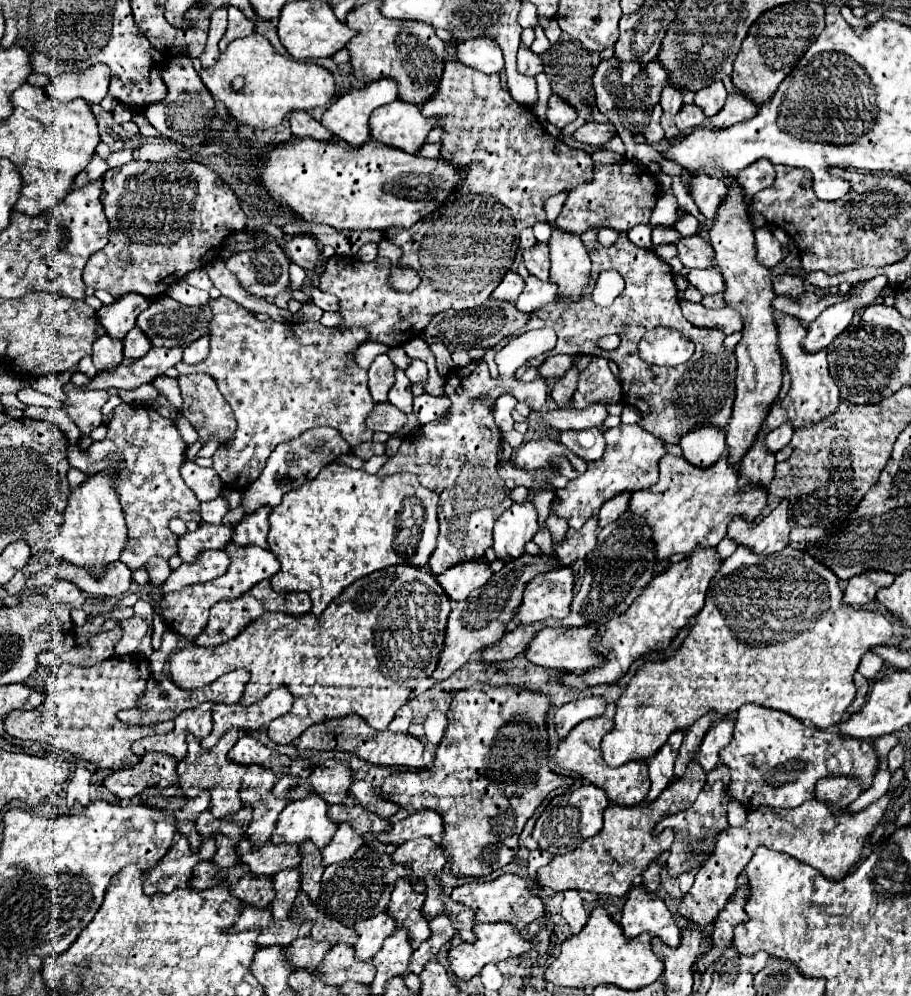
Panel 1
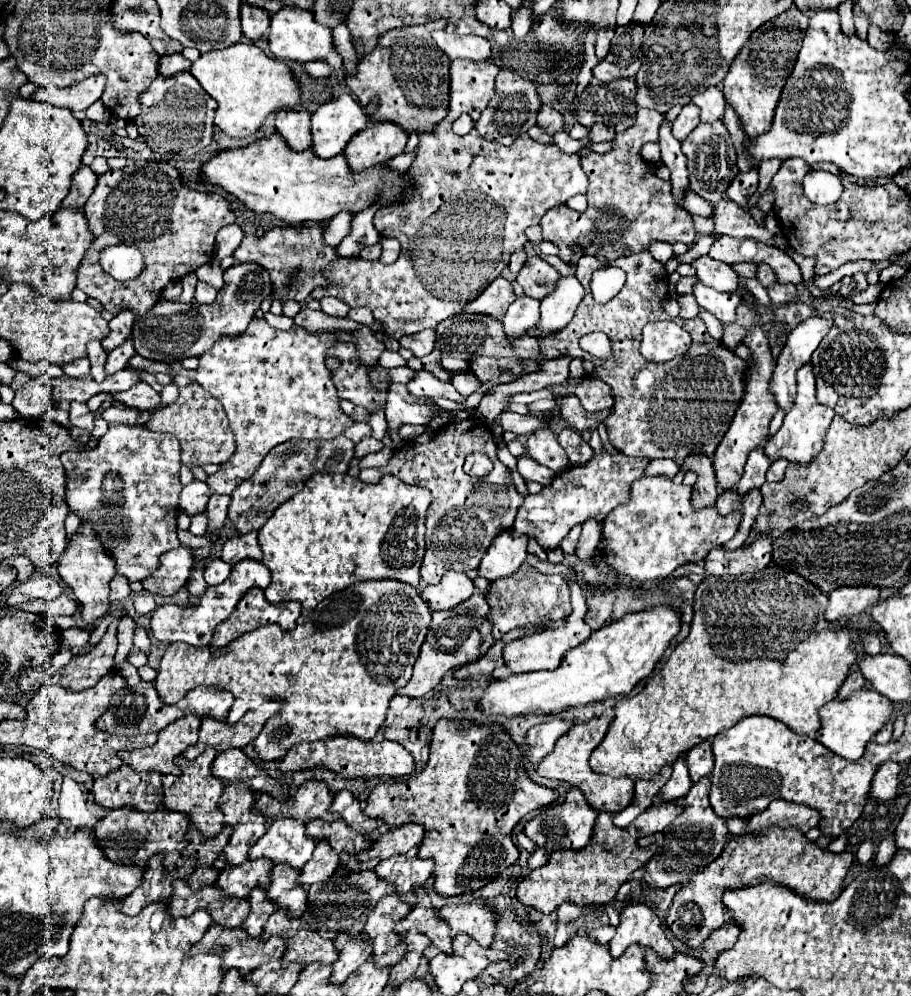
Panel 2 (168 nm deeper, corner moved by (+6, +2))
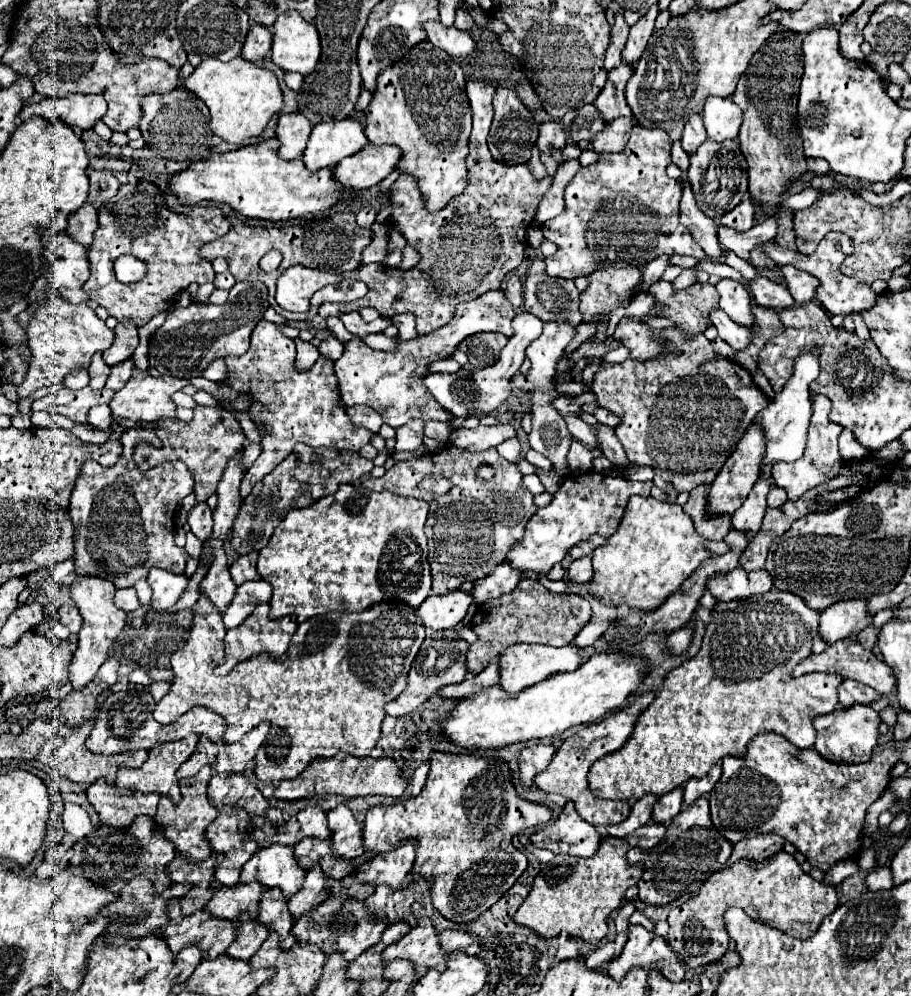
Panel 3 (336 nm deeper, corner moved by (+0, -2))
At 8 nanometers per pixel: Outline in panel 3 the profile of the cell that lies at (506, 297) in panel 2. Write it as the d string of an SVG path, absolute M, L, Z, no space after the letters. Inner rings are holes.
M497 290L459 304L459 308L455 308L453 320L443 328L437 328L435 332L417 336L413 340L397 338L397 348L391 352L373 350L361 338L353 338L345 344L343 356L335 362L335 376L339 380L341 400L345 406L355 406L355 404L371 406L381 414L381 418L391 428L401 428L403 424L415 418L423 422L427 420L453 422L455 416L443 410L435 402L431 392L427 392L427 388L423 386L423 376L429 374L427 366L435 360L445 360L453 356L453 352L467 336L473 336L479 332L501 332L507 338L511 338L515 334L511 328L513 318L515 318L513 306L503 296L503 290Z

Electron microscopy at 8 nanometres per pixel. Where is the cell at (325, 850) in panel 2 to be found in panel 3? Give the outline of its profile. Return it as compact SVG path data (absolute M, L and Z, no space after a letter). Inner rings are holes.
M315 866L307 872L307 880L305 880L303 888L287 900L287 906L289 906L293 920L299 920L301 916L309 914L315 906L319 906L325 898L327 898L325 874L321 872L319 866Z

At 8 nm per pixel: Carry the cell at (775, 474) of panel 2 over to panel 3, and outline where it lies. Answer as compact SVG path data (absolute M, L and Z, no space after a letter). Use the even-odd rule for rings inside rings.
M773 486L769 490L769 498L767 498L767 506L769 508L781 508L787 502L787 494L783 494L783 488Z

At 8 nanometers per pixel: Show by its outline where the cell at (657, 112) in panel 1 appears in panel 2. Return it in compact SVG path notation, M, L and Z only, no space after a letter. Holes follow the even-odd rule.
M639 108L635 124L615 136L611 152L591 152L581 158L581 166L589 176L587 210L575 212L564 204L549 209L541 218L543 240L551 240L559 246L559 258L563 262L571 262L573 250L567 248L575 244L579 244L585 254L613 260L629 252L645 250L653 240L663 240L669 244L685 242L687 246L695 242L691 214L685 208L677 208L671 184L657 178L655 168L649 166L649 162L645 162L639 154L643 144L659 140L661 122L663 116L659 112Z

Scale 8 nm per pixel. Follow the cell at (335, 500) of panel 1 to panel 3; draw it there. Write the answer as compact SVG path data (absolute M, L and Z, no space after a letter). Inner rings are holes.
M341 484L339 490L331 496L325 496L323 500L317 500L315 504L311 504L305 510L291 510L281 524L275 528L269 544L259 552L259 562L257 562L257 572L259 576L269 582L273 586L273 598L269 602L271 606L271 620L279 620L283 616L297 616L297 622L309 620L313 616L319 616L323 612L331 612L331 610L339 610L339 612L361 612L365 608L371 608L373 604L379 602L395 602L395 604L409 604L411 608L419 608L421 602L429 596L431 592L431 570L429 570L429 562L427 562L427 538L423 534L423 526L427 520L427 512L429 512L429 504L423 500L415 500L415 498L403 498L403 496L395 496L391 492L369 492L361 486L353 486L353 484Z

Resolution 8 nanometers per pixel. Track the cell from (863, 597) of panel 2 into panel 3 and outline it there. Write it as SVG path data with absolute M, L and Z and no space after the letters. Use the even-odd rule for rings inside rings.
M845 600L831 604L821 612L819 634L827 644L859 634L871 624L865 600Z

